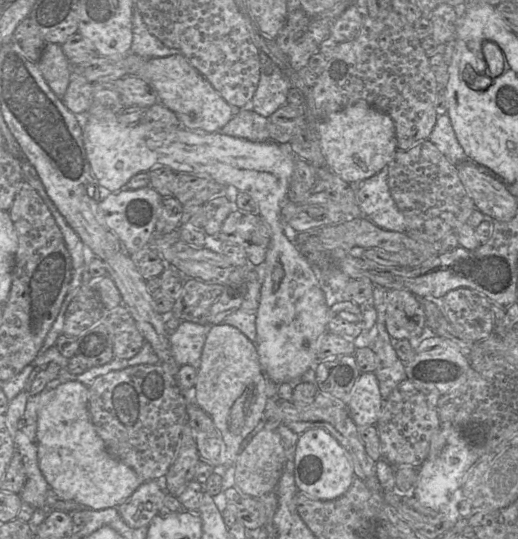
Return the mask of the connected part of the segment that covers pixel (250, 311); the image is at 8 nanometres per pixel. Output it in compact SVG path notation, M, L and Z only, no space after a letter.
M253 280L249 283L244 300L235 312L228 315L224 324L240 330L252 343L256 345L256 319L261 301L262 281Z

